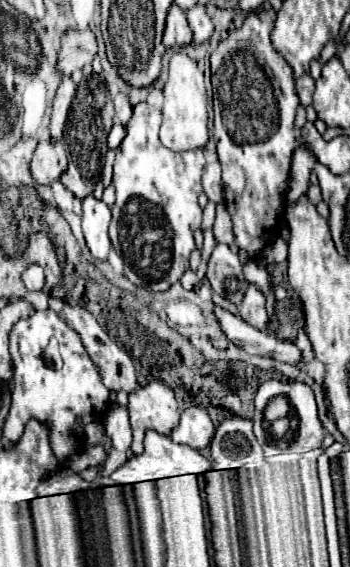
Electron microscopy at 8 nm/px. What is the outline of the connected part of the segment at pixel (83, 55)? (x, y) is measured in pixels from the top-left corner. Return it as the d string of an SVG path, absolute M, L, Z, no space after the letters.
M92 30L84 32L66 32L62 38L62 52L60 52L60 68L64 74L72 72L72 66L92 64L94 56L98 54L98 42Z

